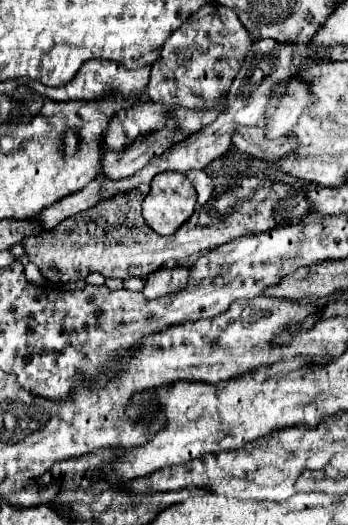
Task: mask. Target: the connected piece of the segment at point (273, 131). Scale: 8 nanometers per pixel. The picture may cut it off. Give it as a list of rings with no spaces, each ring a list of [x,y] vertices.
[[[294,79],[288,81],[286,95],[280,99],[280,105],[274,109],[274,113],[266,121],[266,137],[268,139],[278,139],[286,133],[290,133],[292,125],[296,125],[296,119],[300,113],[310,105],[310,93],[304,81]]]

